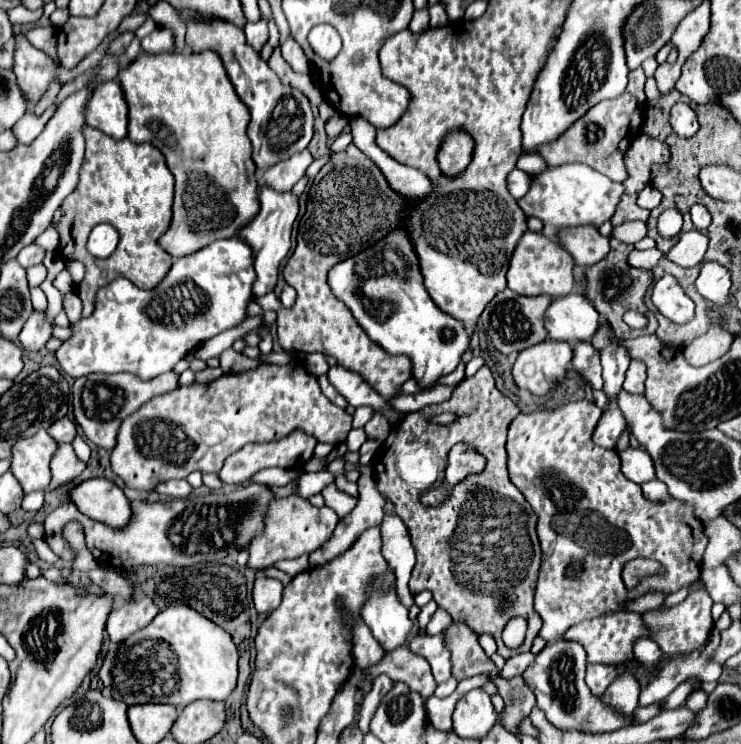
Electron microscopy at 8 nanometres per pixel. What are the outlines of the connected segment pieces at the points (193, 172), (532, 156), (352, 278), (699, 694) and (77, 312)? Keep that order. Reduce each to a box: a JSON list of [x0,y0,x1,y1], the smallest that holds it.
[[118,53,260,259],[518,153,548,175],[328,225,470,387],[686,689,708,711],[64,293,82,323]]

